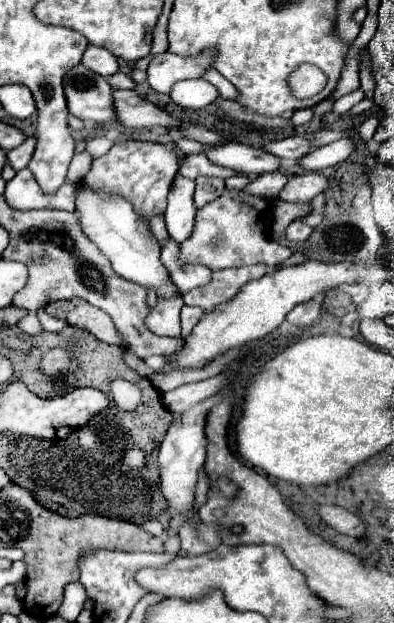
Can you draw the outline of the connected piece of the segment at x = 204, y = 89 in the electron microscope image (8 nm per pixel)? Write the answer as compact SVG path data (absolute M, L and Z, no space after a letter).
M202 78L182 80L182 82L172 86L170 98L172 98L174 104L178 104L182 108L198 110L198 108L204 108L204 106L212 104L218 98L218 90Z

